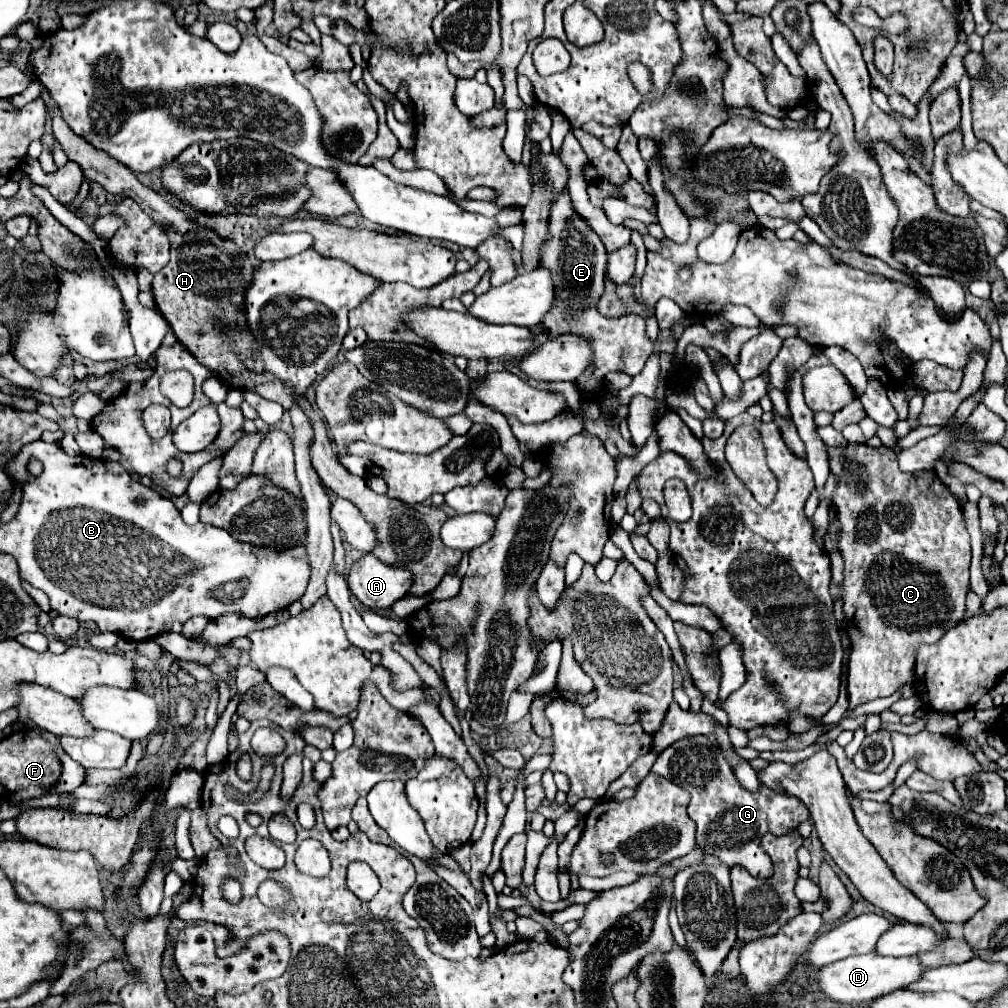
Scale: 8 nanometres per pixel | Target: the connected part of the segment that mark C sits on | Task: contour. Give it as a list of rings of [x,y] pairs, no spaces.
[[[847,445],[847,447],[827,447],[831,457],[831,471],[839,475],[839,485],[833,493],[833,505],[837,507],[837,515],[841,521],[841,539],[839,549],[845,559],[845,581],[843,581],[843,613],[845,613],[845,633],[851,639],[851,653],[847,663],[847,691],[849,691],[849,703],[851,709],[873,701],[877,697],[889,697],[893,695],[901,685],[913,683],[913,649],[919,643],[937,643],[949,629],[959,625],[965,619],[965,597],[969,591],[969,563],[971,563],[971,545],[969,545],[969,533],[965,529],[963,521],[963,505],[959,497],[933,473],[933,471],[921,471],[921,473],[903,473],[897,467],[895,451],[889,447],[863,447],[863,445]]]

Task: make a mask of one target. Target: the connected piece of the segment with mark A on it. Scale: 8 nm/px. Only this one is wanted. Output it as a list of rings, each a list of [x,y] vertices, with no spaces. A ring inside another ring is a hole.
[[[371,553],[355,561],[347,575],[351,595],[369,609],[389,609],[409,593],[411,579],[407,569],[389,567]]]

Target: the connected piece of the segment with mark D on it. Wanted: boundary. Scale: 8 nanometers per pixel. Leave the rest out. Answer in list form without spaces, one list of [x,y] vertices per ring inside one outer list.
[[[865,953],[865,955],[855,955],[847,957],[829,965],[823,965],[815,969],[815,981],[819,985],[819,991],[837,1003],[863,1003],[871,1001],[875,997],[881,997],[887,991],[903,989],[907,983],[915,981],[919,973],[923,971],[921,963],[917,957],[881,957],[875,953]]]

